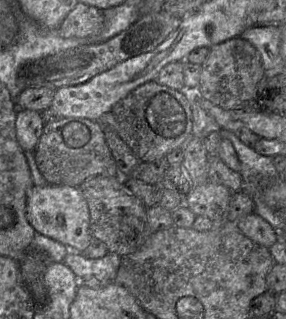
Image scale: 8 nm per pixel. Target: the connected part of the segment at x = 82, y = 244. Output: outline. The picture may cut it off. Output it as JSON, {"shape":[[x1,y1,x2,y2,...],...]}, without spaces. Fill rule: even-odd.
{"shape":[[34,185,27,195,27,218,36,233,52,238,68,250,82,253,92,242,90,231,90,212,86,199,75,186]]}

